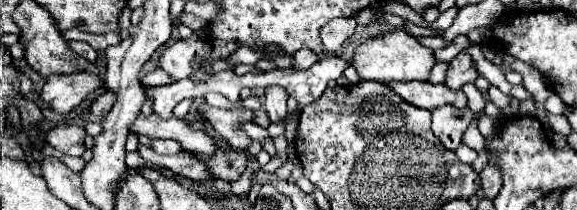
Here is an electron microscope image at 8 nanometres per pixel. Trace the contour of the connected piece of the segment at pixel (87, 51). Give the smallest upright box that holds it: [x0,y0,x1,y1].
[69,41,97,63]

